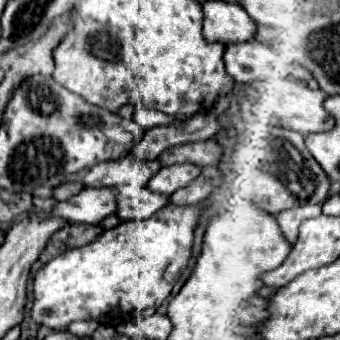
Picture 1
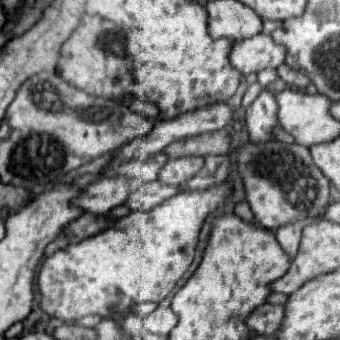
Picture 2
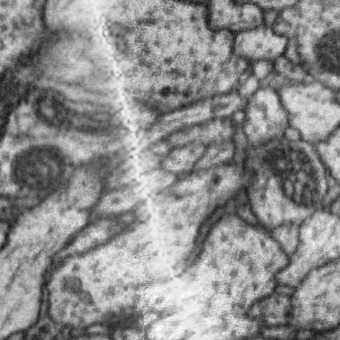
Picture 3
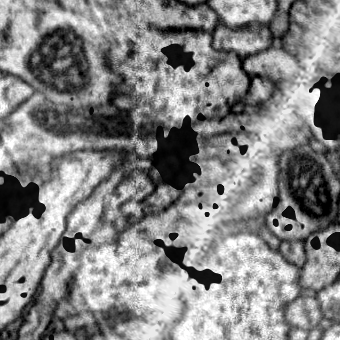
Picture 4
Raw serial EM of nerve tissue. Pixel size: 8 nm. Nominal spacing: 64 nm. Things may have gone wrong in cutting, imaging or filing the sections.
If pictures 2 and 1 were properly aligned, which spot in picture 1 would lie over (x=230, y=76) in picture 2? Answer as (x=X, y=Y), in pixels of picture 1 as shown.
(x=229, y=83)

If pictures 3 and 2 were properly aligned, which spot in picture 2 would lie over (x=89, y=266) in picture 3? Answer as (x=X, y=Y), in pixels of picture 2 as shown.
(x=85, y=256)

